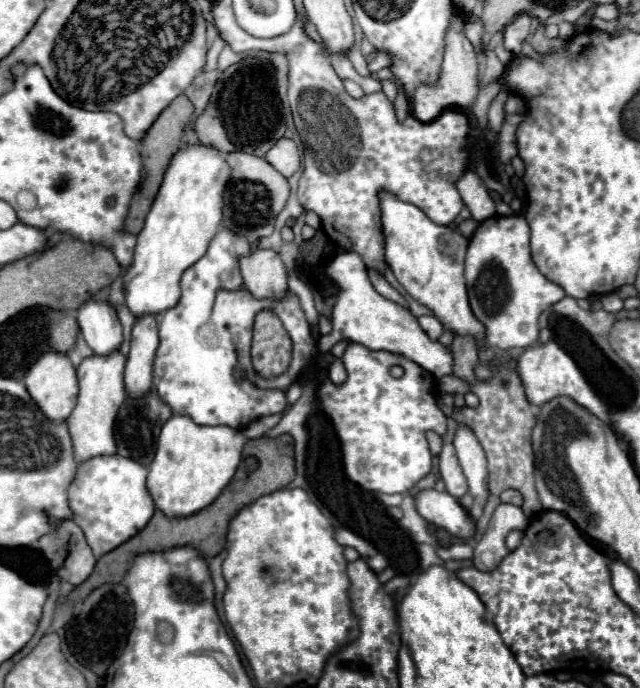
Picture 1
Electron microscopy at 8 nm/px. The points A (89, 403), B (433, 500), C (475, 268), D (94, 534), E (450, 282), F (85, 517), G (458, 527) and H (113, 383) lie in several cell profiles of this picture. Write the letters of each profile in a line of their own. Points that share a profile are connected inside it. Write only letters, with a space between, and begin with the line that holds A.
A H
B G
C
D F
E

